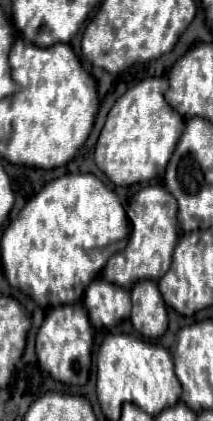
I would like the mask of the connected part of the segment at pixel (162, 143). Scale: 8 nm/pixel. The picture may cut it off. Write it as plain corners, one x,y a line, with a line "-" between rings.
149,77
131,87
111,107
105,127
97,139
95,163
115,185
129,187
145,183
167,167
185,123
185,119
165,101
163,95
167,87
167,79

